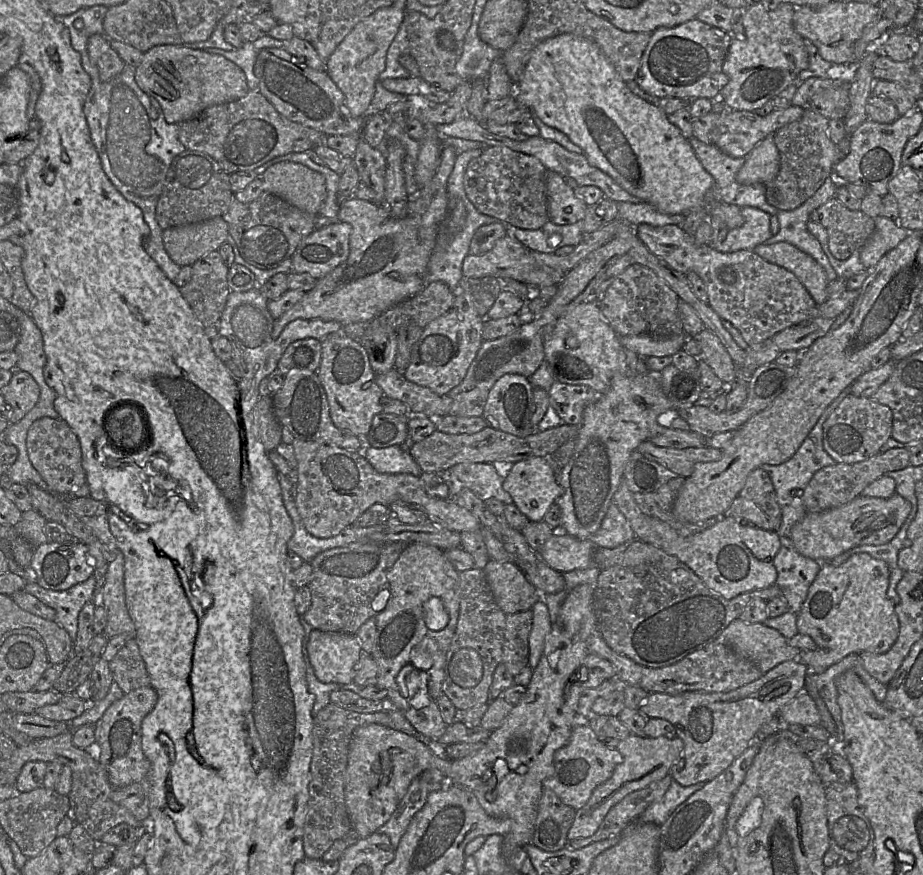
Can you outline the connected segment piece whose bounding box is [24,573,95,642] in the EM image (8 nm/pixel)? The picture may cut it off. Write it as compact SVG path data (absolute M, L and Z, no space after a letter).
M29 573L24 591L54 609L56 613L54 621L68 632L74 642L78 631L79 612L87 602L92 600L95 593L95 577L91 575L85 581L66 590L53 591L39 586Z

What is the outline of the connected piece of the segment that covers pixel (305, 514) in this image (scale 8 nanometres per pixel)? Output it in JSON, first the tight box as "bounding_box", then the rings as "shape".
{"bounding_box":[292,439,514,561],"shape":[[[294,439],[297,467],[294,471],[292,496],[304,527],[313,536],[328,538],[339,534],[370,506],[381,503],[404,505],[423,511],[429,523],[450,531],[463,533],[481,531],[488,556],[496,561],[514,561],[501,542],[489,529],[483,527],[470,511],[459,506],[454,499],[437,499],[429,496],[420,477],[411,474],[382,474],[365,459],[361,451],[350,451],[316,441]]]}

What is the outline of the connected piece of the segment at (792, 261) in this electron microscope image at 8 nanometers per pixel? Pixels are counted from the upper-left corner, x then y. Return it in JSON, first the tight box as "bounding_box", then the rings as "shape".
{"bounding_box":[753,242,828,305],"shape":[[[788,242],[759,244],[753,252],[768,262],[792,272],[806,288],[816,305],[827,301],[828,279],[824,268],[809,254]]]}

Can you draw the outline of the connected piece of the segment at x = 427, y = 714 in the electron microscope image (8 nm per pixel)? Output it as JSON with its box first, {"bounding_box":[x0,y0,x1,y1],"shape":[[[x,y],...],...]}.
{"bounding_box":[403,700,447,745],"shape":[[[434,700],[421,709],[409,707],[403,714],[424,739],[437,745],[437,741],[444,734],[447,724]]]}

